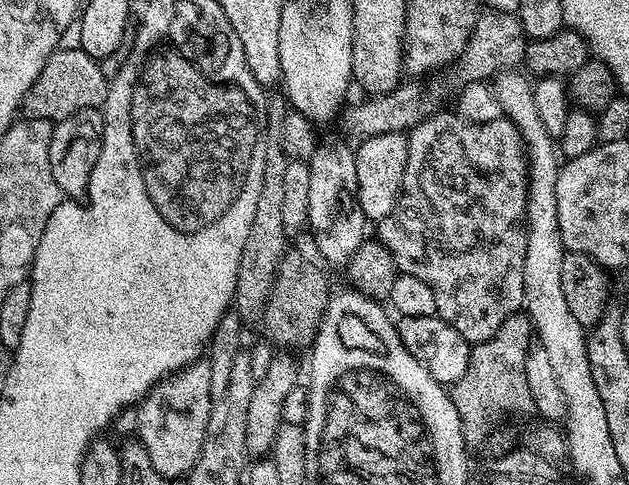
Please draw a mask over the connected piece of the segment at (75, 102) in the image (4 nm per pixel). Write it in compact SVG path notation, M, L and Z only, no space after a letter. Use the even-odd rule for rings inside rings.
M78 46L66 47L56 49L49 61L45 61L45 69L37 73L37 81L33 81L23 98L22 110L32 119L58 121L86 107L102 108L107 101L109 81L100 60L89 57Z

